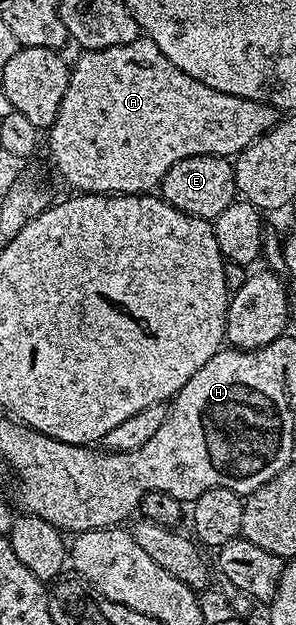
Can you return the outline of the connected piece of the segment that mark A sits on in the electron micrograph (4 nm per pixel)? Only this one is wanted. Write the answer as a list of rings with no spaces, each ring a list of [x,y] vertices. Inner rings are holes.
[[[138,36],[130,43],[118,47],[106,47],[105,49],[89,49],[79,54],[76,65],[71,66],[68,74],[68,86],[66,95],[62,95],[62,107],[58,107],[58,119],[54,119],[51,129],[46,133],[46,145],[48,141],[48,157],[56,168],[56,173],[69,185],[69,190],[80,193],[146,193],[151,194],[161,184],[163,177],[174,163],[186,159],[188,156],[218,156],[227,159],[235,158],[250,143],[254,143],[266,131],[276,126],[278,111],[273,105],[267,105],[261,101],[242,99],[234,95],[226,95],[222,91],[214,91],[214,87],[206,87],[206,83],[198,83],[198,79],[190,79],[186,71],[174,67],[162,51],[158,51],[158,43],[154,43],[146,36]]]

